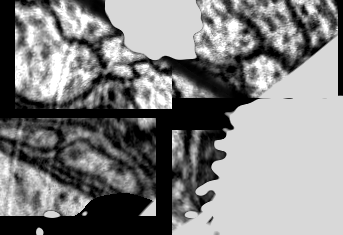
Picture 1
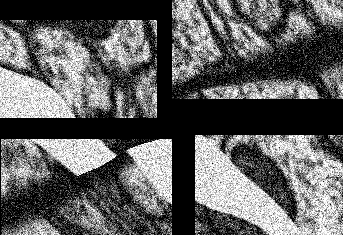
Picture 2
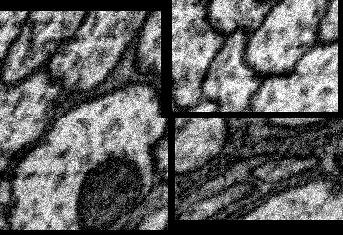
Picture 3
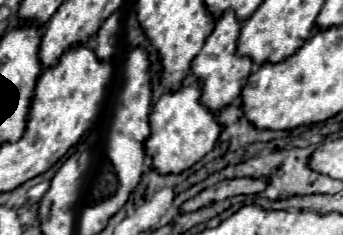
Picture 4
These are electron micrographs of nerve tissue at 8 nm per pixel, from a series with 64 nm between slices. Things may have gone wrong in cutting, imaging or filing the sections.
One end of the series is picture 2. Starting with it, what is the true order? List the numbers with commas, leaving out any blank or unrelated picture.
2, 1, 3, 4

